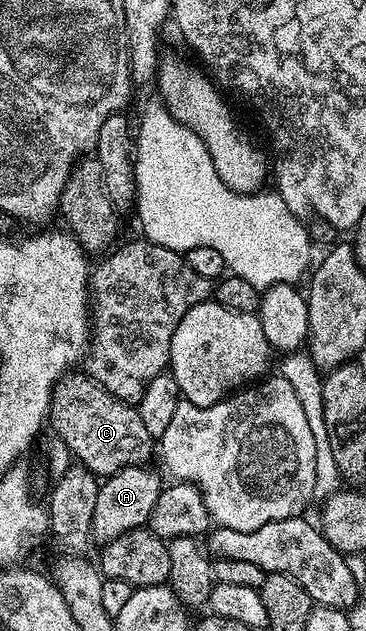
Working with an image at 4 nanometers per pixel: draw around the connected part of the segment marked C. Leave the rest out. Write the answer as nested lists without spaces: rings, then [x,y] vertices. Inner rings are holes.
[[[66,374],[54,385],[54,397],[50,400],[49,423],[63,440],[65,451],[81,467],[87,468],[99,478],[113,475],[120,468],[145,465],[150,451],[155,451],[155,441],[144,430],[140,414],[133,403],[119,400],[107,388],[101,388],[89,375]]]

